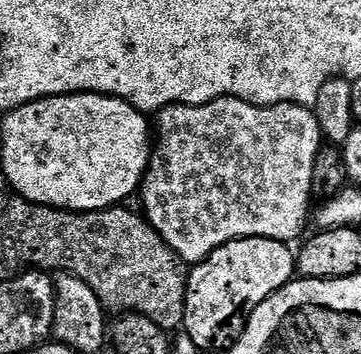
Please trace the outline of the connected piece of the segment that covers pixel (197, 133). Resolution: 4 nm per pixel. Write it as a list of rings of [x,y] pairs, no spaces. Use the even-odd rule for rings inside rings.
[[[229,96],[205,104],[171,104],[155,113],[154,132],[156,137],[152,157],[148,160],[148,168],[144,171],[144,180],[141,181],[138,189],[141,202],[144,204],[142,215],[152,225],[153,230],[179,254],[185,265],[195,266],[199,264],[214,250],[218,250],[223,244],[228,244],[232,240],[265,236],[271,240],[292,242],[292,239],[303,230],[307,218],[309,221],[310,208],[308,212],[308,203],[314,199],[312,190],[314,162],[322,147],[318,118],[315,117],[313,109],[303,108],[297,104],[258,106]]]

